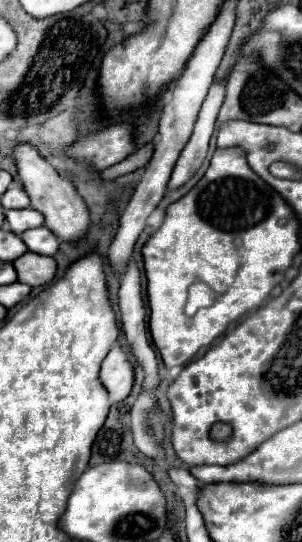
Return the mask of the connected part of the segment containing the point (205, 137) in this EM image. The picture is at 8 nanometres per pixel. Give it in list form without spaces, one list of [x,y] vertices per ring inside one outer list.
[[[224,76],[224,78],[216,78],[214,84],[210,86],[208,96],[206,96],[206,100],[204,100],[204,104],[200,108],[198,122],[194,126],[192,138],[184,146],[184,150],[182,150],[182,154],[180,154],[176,166],[174,166],[168,188],[182,186],[202,166],[202,162],[204,162],[204,158],[208,154],[208,142],[210,142],[212,132],[214,132],[220,106],[222,106],[222,102],[226,98],[226,84],[228,84],[228,78]]]

